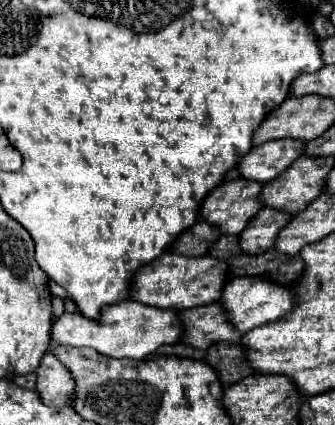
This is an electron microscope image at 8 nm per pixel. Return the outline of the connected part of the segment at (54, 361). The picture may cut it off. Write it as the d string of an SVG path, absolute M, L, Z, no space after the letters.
M46 352L36 368L36 392L46 406L64 408L70 406L70 398L74 394L74 378L72 374L58 362L58 358Z

